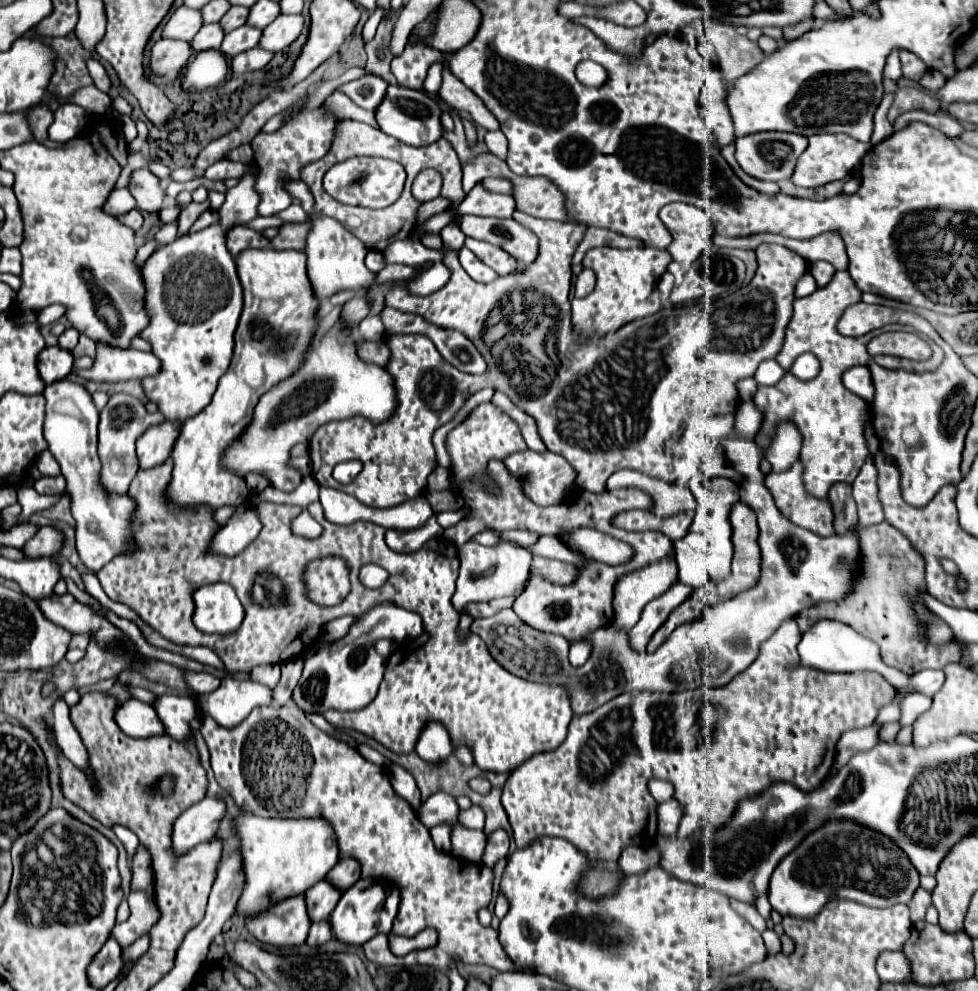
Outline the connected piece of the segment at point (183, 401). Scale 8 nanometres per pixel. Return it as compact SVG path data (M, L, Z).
M249 167L249 171L239 179L239 183L225 193L227 201L219 209L217 225L211 225L197 233L177 237L173 243L157 249L141 267L141 277L143 277L143 287L145 287L145 311L149 315L149 325L141 331L141 337L151 343L153 353L163 363L161 373L141 379L141 385L147 399L155 403L169 421L179 421L179 419L183 421L197 415L213 397L219 377L225 375L231 363L233 335L235 335L241 307L243 307L243 293L241 293L237 271L235 271L235 259L225 247L225 231L231 229L233 225L239 225L243 221L251 221L257 217L257 205L261 197L255 189L255 181L257 181L257 173L253 167Z

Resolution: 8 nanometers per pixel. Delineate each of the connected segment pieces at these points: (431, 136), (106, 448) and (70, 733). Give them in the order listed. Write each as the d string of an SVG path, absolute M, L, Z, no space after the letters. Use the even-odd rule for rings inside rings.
M389 85L383 101L375 109L375 119L383 133L399 139L401 143L415 145L415 147L429 145L443 135L439 117L441 117L441 109L429 95L425 95L423 91L401 87L401 85Z
M111 395L109 403L101 411L99 421L99 457L101 457L101 487L105 487L111 495L123 495L129 489L137 473L137 455L135 445L137 439L151 427L153 417L145 411L143 403L131 395Z
M59 699L53 707L53 729L55 729L55 739L57 739L63 755L75 767L81 767L87 773L89 771L87 749L85 749L77 729L69 721L69 705L63 699Z

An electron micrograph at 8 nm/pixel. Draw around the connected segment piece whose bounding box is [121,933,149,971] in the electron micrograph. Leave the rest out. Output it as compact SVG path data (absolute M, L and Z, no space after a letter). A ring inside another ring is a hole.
M149 933L141 935L133 945L125 947L123 953L121 953L121 959L123 959L123 971L125 971L127 965L131 965L133 961L137 961L147 949L149 949Z

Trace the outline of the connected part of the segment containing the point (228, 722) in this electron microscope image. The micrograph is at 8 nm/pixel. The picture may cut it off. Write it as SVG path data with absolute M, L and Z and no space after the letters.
M227 673L217 691L199 697L201 711L223 727L237 727L257 705L271 705L269 687L255 681L241 681Z

